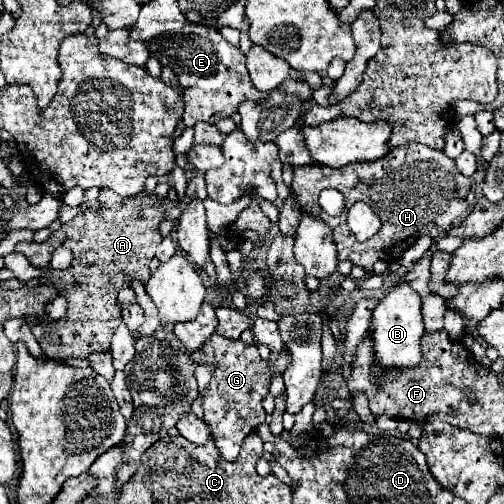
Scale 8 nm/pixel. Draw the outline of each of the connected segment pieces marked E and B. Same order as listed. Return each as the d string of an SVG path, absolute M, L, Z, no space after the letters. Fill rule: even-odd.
M188 24L180 32L166 32L148 42L150 52L156 54L162 66L170 66L178 76L180 86L184 88L184 120L186 126L196 122L216 122L216 118L228 118L238 110L238 104L244 100L260 100L272 92L262 94L250 84L246 70L246 54L238 46L230 46L220 34L220 30Z
M406 282L396 284L376 306L372 312L372 332L374 332L374 356L376 366L382 368L410 368L418 366L422 360L420 338L424 334L424 318L422 318L422 300L414 288Z

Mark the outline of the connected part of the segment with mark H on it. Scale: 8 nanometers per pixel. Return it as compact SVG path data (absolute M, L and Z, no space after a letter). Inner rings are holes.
M412 142L410 146L398 146L376 162L356 162L342 168L296 166L292 182L304 214L322 218L332 228L332 238L338 248L338 260L350 260L352 264L362 266L368 276L372 274L372 266L378 260L384 260L388 264L398 262L420 236L438 240L446 236L454 226L462 224L462 216L466 216L468 210L466 194L470 186L470 178L458 172L452 158L448 158L442 150L434 150L418 142ZM324 188L336 188L344 194L346 208L340 216L328 216L326 212L320 214L322 208L318 206L318 194ZM360 200L366 202L382 220L380 232L376 232L366 242L358 242L346 226L348 208Z

